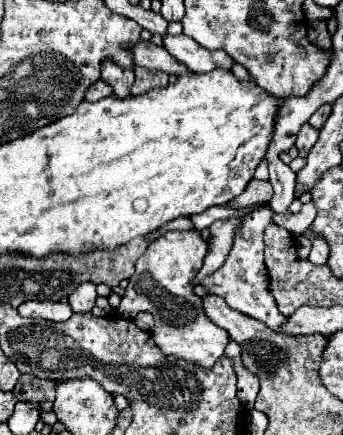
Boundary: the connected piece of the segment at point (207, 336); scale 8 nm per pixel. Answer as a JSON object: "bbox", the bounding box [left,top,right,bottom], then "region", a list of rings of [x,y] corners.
{"bbox":[116,229,230,369],"region":[[[198,229],[170,231],[164,237],[158,237],[136,261],[136,271],[128,279],[126,295],[116,311],[124,319],[134,319],[138,311],[152,313],[156,321],[152,337],[164,355],[192,361],[198,367],[210,369],[216,359],[224,355],[230,335],[204,315],[202,301],[190,287],[190,279],[200,271],[206,253],[208,241],[204,241]]]}

